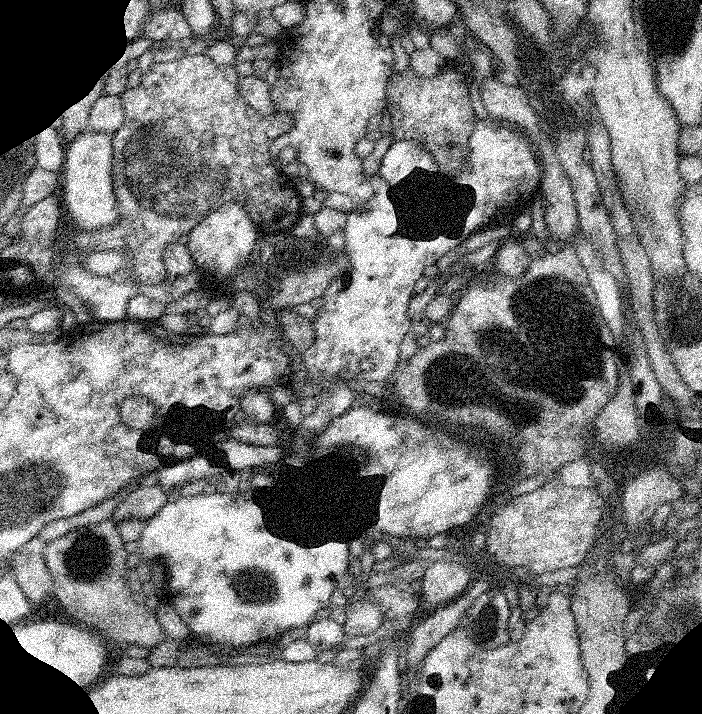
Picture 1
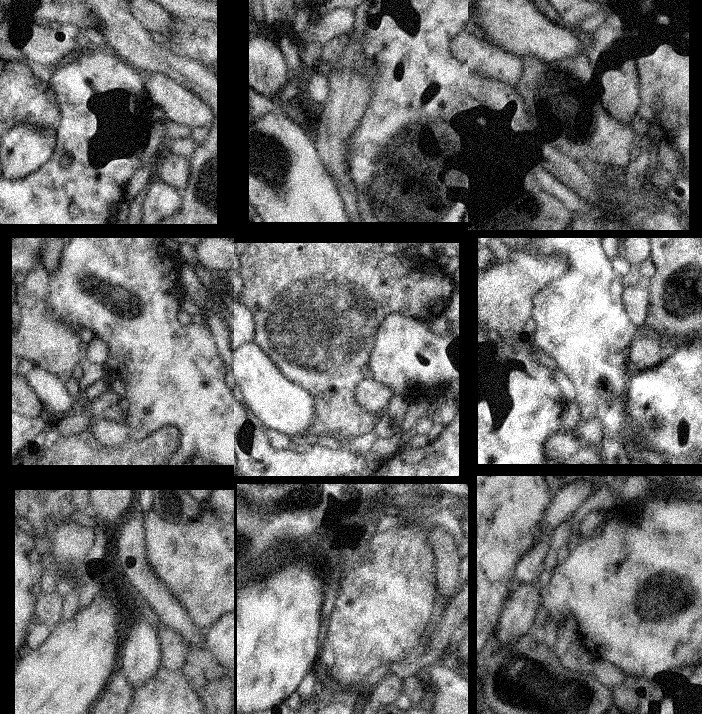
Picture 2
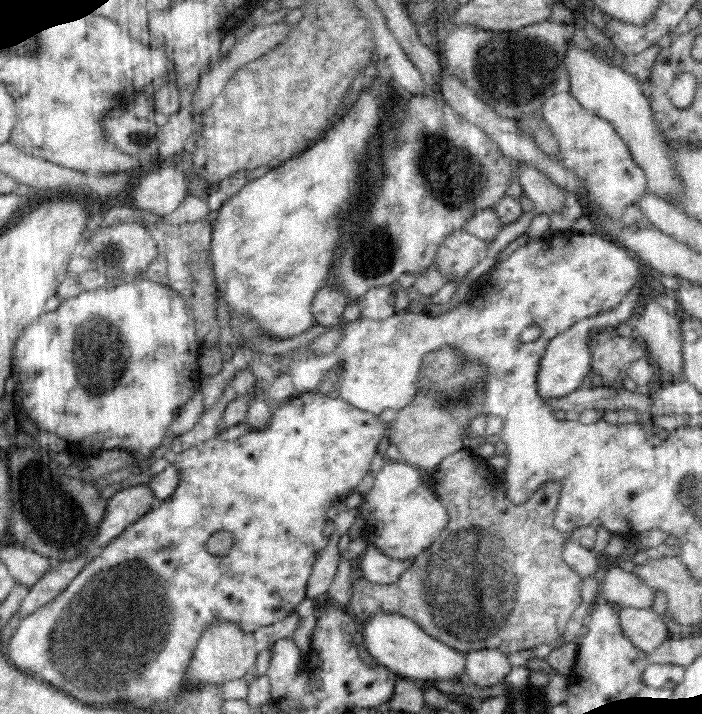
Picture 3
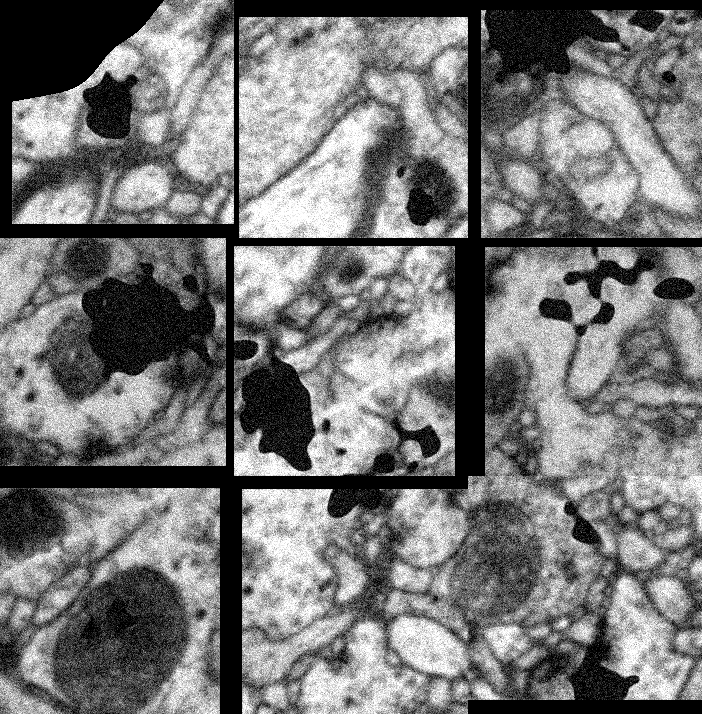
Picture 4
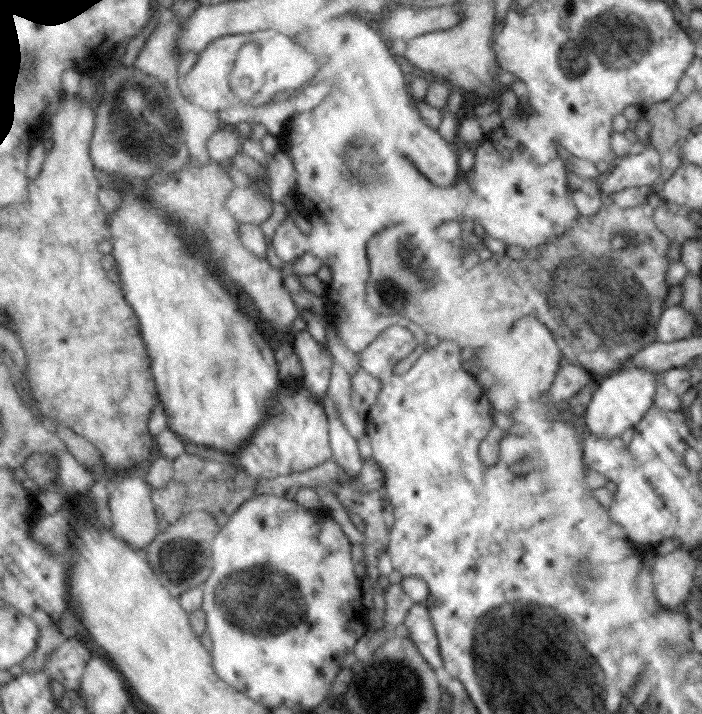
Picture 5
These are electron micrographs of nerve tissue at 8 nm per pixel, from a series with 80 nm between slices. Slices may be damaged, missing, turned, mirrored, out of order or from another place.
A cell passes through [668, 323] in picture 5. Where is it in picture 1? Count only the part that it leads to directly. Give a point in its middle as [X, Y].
[107, 115]

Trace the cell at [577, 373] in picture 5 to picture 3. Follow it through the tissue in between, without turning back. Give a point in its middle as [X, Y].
[378, 570]

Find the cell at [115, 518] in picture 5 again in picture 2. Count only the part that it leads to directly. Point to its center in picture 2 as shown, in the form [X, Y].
[109, 495]

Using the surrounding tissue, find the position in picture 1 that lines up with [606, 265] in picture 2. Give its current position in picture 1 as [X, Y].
[408, 302]

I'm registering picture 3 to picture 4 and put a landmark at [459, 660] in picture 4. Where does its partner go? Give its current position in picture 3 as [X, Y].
[427, 655]

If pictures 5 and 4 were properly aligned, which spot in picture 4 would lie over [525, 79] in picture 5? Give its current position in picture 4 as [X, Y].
[694, 431]

